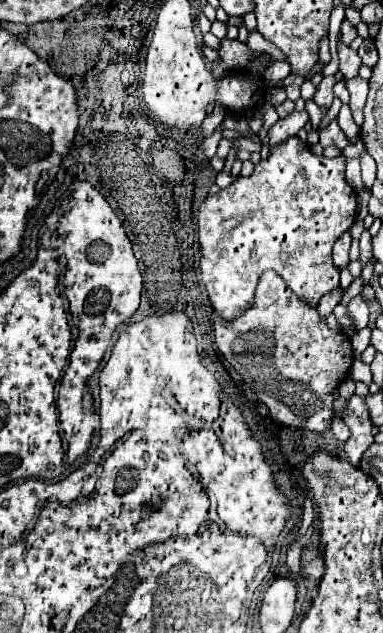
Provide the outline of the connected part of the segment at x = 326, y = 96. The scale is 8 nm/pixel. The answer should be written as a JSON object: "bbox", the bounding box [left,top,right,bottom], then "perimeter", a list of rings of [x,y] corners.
{"bbox":[314,77,336,109],"perimeter":[[[324,77],[322,79],[322,83],[318,85],[318,91],[316,91],[316,97],[314,97],[316,105],[326,107],[326,109],[332,105],[332,101],[334,101],[334,91],[332,91],[334,83],[336,83],[336,77]]]}

